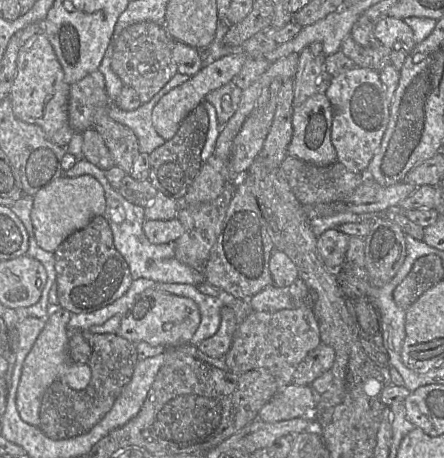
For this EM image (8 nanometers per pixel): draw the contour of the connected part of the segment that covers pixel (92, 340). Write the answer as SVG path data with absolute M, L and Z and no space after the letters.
M89 330L70 332L68 354L73 362L89 366L91 379L82 390L74 390L61 381L54 381L45 391L38 428L52 440L69 439L90 431L111 410L123 388L130 382L139 361L135 343L118 334L93 334Z

